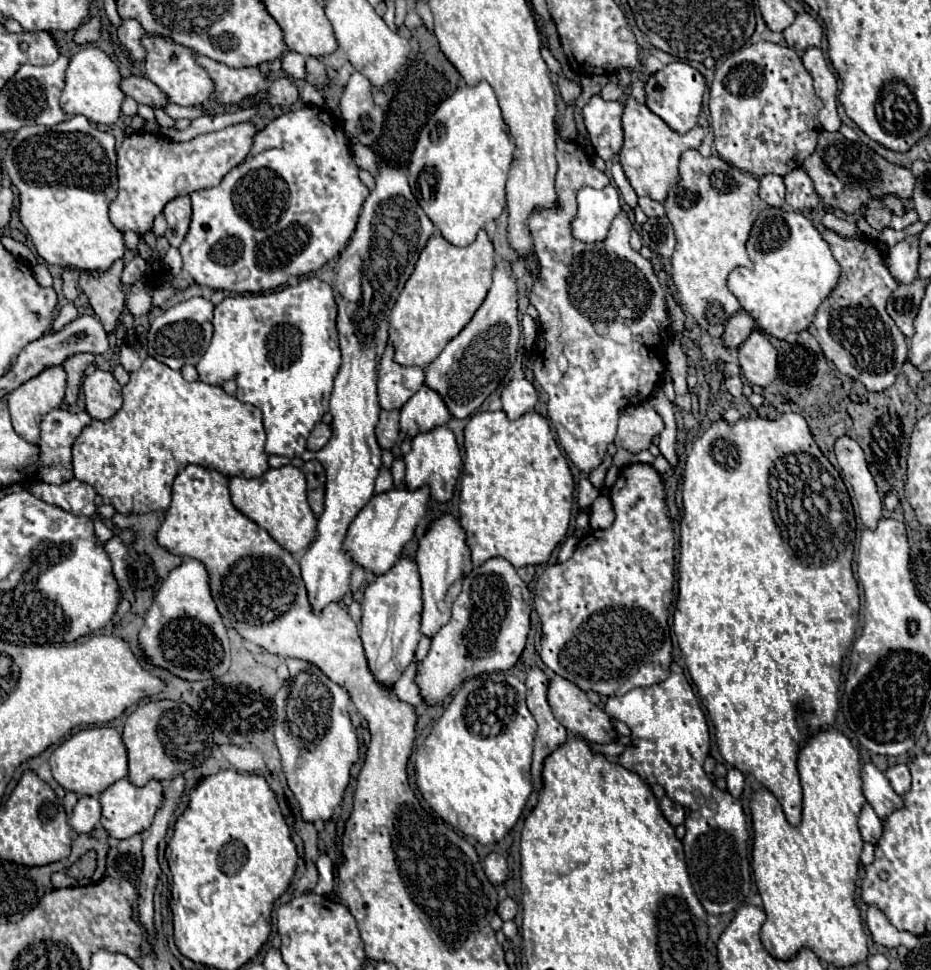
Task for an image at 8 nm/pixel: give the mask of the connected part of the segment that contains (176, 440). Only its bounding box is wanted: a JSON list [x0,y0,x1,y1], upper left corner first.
[73,361,269,513]

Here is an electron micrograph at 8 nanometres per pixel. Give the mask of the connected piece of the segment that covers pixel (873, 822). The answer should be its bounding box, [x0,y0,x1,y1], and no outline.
[859,803,883,843]

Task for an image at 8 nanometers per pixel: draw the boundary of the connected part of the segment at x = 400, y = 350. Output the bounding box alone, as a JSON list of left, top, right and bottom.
[389,229,495,367]

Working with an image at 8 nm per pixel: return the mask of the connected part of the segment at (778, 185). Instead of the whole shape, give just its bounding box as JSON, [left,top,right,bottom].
[759,175,785,207]

